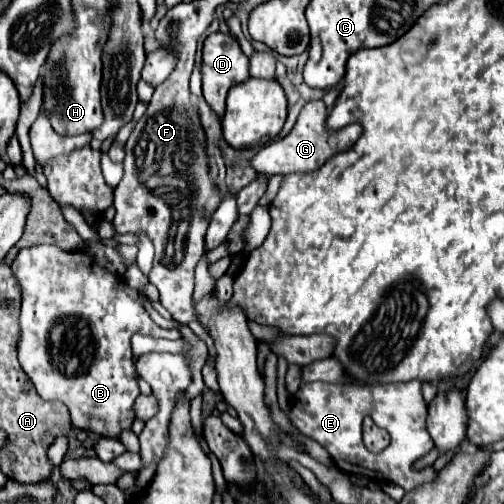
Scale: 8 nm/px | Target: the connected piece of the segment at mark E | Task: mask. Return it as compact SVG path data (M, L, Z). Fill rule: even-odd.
M316 381L312 385L300 385L292 395L290 421L304 435L318 441L334 459L336 467L346 475L366 475L372 473L400 485L406 491L418 489L428 481L436 479L436 469L432 465L416 471L414 463L434 449L432 437L426 431L428 405L422 397L422 383L408 381L400 385L332 385ZM370 415L376 425L382 425L392 441L382 453L370 453L362 447L362 419Z

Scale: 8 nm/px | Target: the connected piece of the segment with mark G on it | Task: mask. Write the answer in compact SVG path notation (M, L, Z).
M310 101L304 105L302 113L298 115L298 121L294 125L294 129L290 131L290 135L286 135L284 139L272 141L270 145L262 147L256 157L252 159L252 167L262 173L262 175L288 175L288 173L310 173L316 171L318 167L322 167L328 157L336 155L338 151L350 149L356 139L360 137L362 129L360 123L354 125L346 125L344 129L338 131L328 131L326 129L326 117L328 117L328 109L322 101Z

